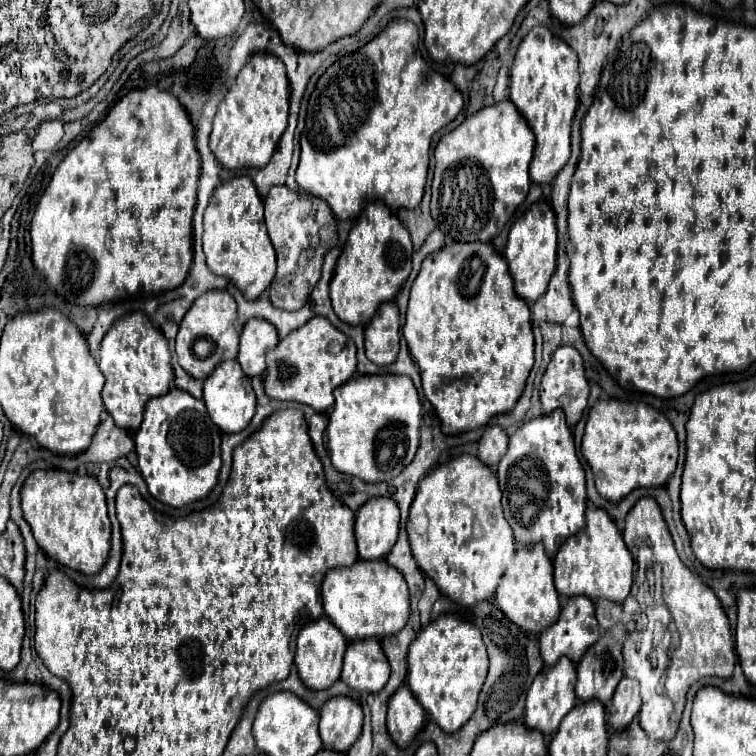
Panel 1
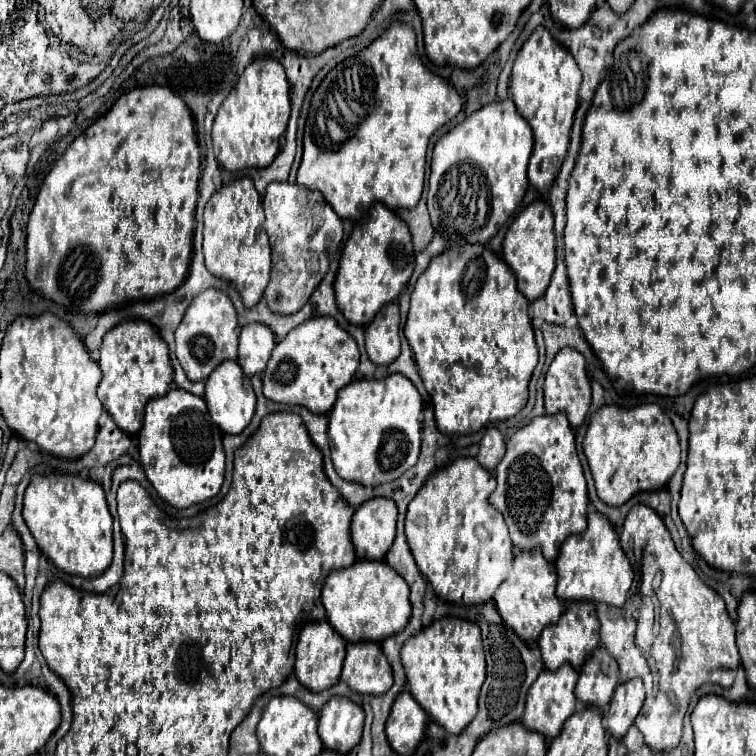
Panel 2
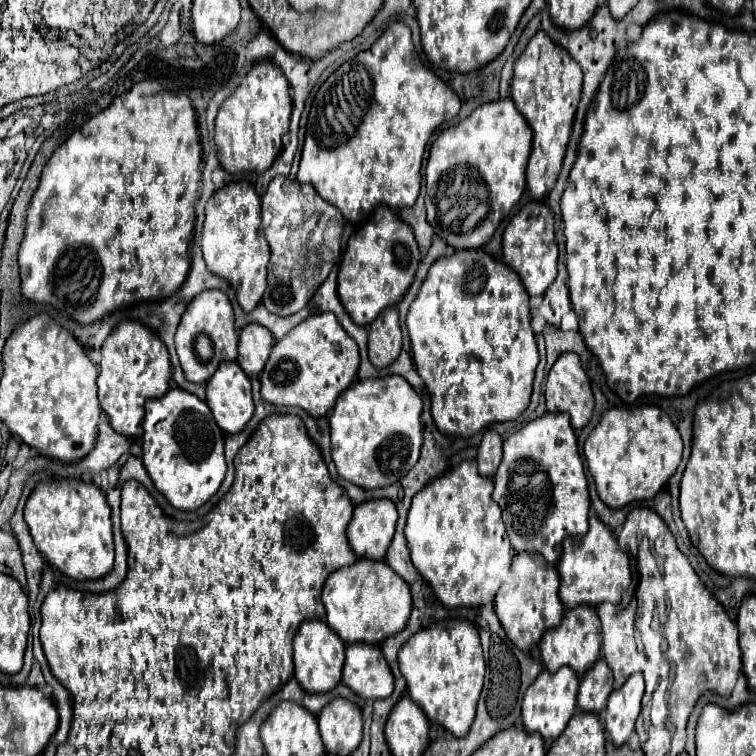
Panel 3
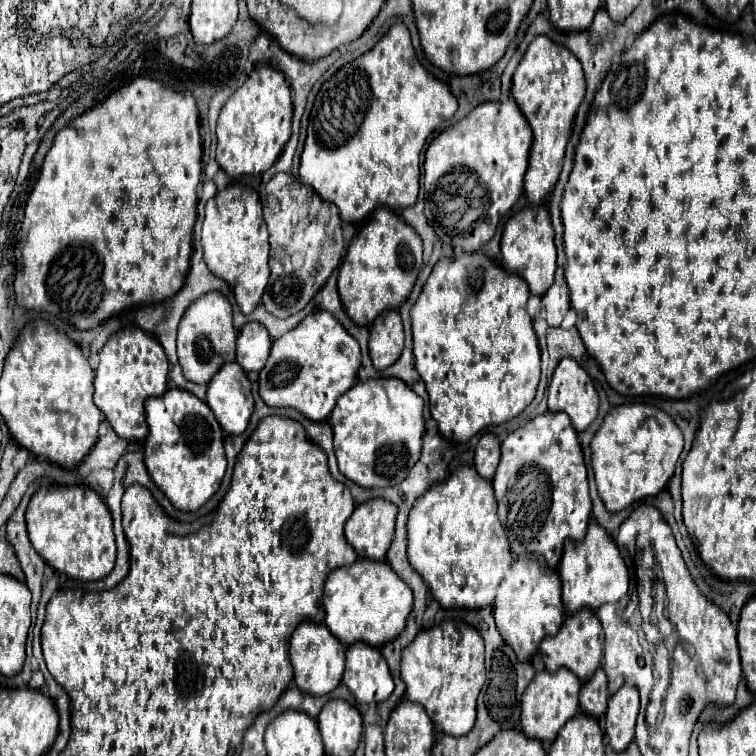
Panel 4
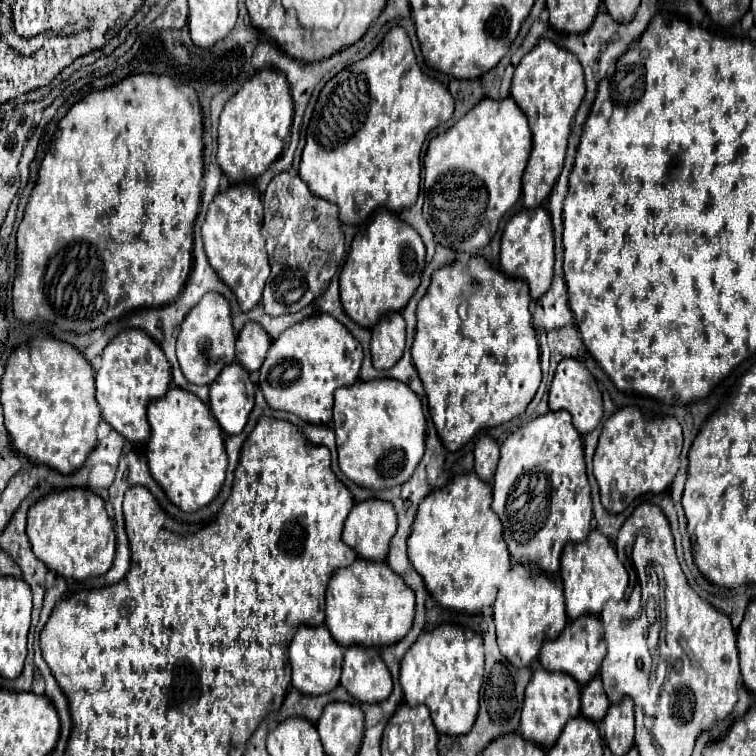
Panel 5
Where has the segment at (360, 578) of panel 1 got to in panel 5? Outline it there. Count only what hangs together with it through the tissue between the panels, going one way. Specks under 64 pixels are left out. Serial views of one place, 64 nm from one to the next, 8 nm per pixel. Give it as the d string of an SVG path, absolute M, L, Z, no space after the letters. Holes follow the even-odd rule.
M358 558L354 564L332 574L326 588L326 628L342 646L362 644L382 648L402 640L414 618L414 592L392 572L386 562Z

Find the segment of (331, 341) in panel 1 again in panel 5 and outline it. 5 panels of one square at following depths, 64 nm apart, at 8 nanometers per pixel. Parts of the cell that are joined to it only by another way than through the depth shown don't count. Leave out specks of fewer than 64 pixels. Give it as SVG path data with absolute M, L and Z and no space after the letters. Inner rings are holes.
M328 314L310 316L272 342L266 362L260 368L260 390L270 408L292 412L310 424L328 424L332 418L334 392L358 380L360 364L362 346L344 324Z

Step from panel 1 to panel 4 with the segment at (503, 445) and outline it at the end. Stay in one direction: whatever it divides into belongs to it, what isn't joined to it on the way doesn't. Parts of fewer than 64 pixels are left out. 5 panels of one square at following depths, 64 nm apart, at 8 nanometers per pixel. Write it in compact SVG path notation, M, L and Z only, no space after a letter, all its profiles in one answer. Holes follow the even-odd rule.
M486 432L476 446L474 466L482 478L492 480L498 462L500 462L500 442L492 432Z

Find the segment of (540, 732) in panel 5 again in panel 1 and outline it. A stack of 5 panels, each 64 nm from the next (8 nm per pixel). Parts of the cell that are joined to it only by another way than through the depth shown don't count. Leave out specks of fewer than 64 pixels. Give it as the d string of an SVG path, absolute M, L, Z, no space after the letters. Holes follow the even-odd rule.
M562 656L556 666L542 668L526 694L526 716L524 716L526 726L540 730L542 734L554 734L556 728L560 726L560 720L576 706L574 684L576 684L576 664L570 658Z

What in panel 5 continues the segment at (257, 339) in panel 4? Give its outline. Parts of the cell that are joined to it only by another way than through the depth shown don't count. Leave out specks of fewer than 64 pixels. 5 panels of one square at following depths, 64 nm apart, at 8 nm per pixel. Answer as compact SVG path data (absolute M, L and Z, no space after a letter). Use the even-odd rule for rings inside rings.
M248 322L236 338L236 360L248 370L260 370L270 348L270 336L258 322Z

